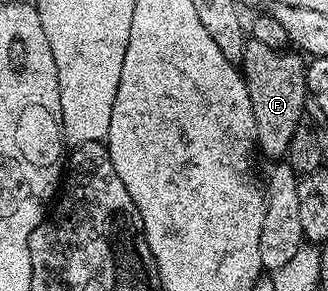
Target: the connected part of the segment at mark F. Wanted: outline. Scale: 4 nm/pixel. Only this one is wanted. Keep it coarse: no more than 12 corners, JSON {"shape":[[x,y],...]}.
{"shape":[[248,38],[241,74],[262,154],[282,156],[309,103],[304,56]]}

